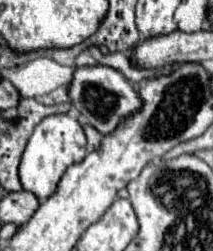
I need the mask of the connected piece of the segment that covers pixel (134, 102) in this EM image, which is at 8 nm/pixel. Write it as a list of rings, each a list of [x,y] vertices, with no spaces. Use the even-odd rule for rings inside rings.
[[[84,66],[74,70],[74,80],[70,84],[70,100],[74,108],[80,112],[80,120],[94,126],[100,134],[112,134],[118,124],[122,124],[130,114],[142,110],[142,98],[136,88],[114,68],[108,66]]]

